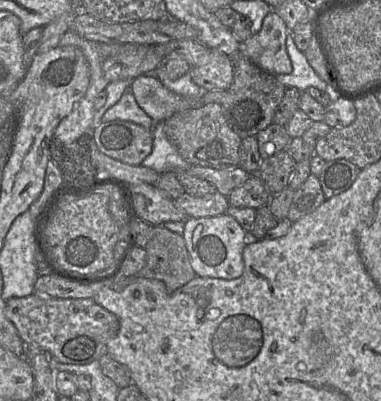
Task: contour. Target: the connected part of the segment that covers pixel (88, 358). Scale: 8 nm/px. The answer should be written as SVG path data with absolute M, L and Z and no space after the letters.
M31 294L27 297L10 298L5 304L5 315L15 326L22 342L31 349L41 350L53 362L86 365L106 354L107 344L114 339L120 328L116 315L109 312L93 299L57 299Z

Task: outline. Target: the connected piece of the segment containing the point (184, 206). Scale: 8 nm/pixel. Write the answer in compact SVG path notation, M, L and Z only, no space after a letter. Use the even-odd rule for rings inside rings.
M218 191L203 197L194 197L186 192L174 200L175 206L183 210L189 217L203 218L226 214L229 201Z

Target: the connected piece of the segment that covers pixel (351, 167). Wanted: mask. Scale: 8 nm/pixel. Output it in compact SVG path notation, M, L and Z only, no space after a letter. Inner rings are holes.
M348 160L327 161L319 175L326 199L348 190L359 175L360 169Z

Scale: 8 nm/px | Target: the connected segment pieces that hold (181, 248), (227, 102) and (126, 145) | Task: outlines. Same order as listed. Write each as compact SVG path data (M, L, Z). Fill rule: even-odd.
M155 225L144 249L146 262L136 276L160 280L165 284L167 291L175 291L197 276L190 264L190 256L183 235L172 232L163 225Z
M241 50L229 56L233 67L233 82L225 91L206 91L203 104L217 103L223 111L230 128L241 138L254 136L273 123L276 109L282 101L287 87L280 83L277 75L269 74L253 64Z
M130 121L101 122L91 135L102 153L129 165L140 165L153 147L152 130Z

